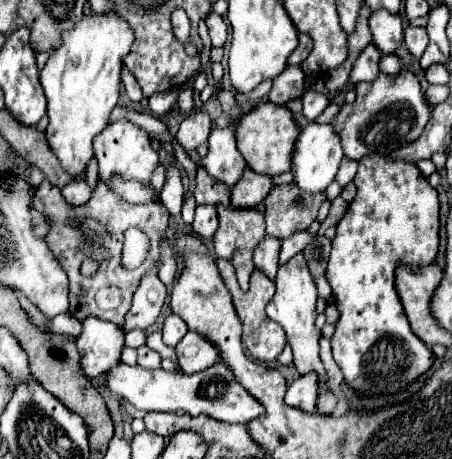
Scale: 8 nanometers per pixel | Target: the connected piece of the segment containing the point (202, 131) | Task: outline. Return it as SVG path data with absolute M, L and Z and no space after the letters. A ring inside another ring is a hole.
M196 110L196 112L190 112L182 124L180 124L180 130L176 134L176 140L186 148L186 152L190 154L190 158L196 162L196 166L200 166L200 158L196 156L194 148L198 144L204 144L210 136L210 128L212 128L212 120L210 116L204 112L204 110Z

